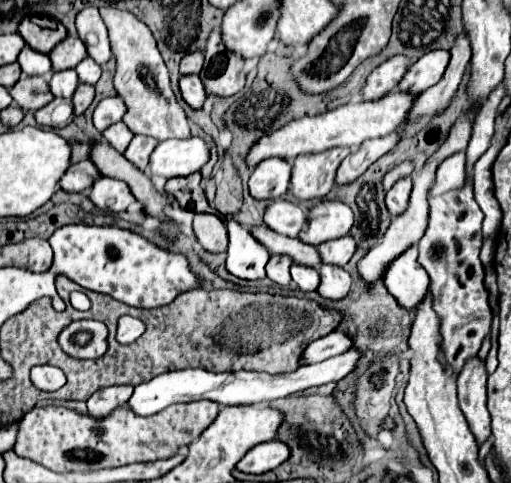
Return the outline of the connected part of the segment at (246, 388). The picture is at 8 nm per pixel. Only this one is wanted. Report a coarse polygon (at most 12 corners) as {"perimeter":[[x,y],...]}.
{"perimeter":[[350,348],[288,374],[170,370],[134,388],[152,416],[178,402],[272,402],[338,382],[360,362]]}

